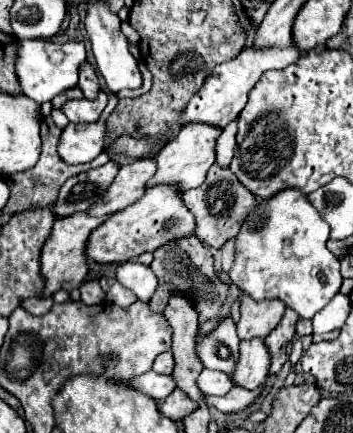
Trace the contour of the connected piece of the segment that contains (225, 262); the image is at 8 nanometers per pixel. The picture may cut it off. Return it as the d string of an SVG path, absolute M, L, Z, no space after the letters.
M228 240L228 244L224 244L222 248L222 270L228 272L234 264L234 240Z

